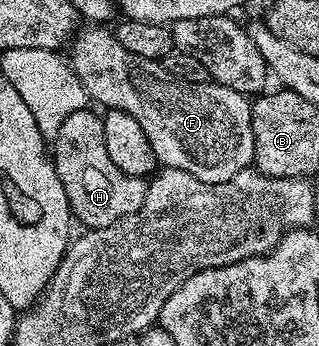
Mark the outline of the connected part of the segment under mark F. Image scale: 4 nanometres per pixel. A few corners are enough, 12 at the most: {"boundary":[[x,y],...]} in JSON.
{"boundary":[[70,41],[88,97],[133,114],[163,168],[216,184],[252,167],[251,100]]}

